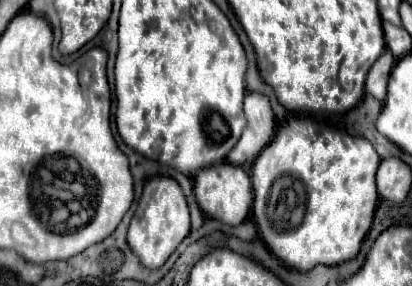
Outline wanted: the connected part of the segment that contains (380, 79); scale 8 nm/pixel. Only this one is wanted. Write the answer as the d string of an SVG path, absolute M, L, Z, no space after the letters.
M386 50L368 72L366 92L372 94L380 102L386 98L386 82L390 78L390 70L394 68L394 62L396 62L396 58L390 54L390 50Z

